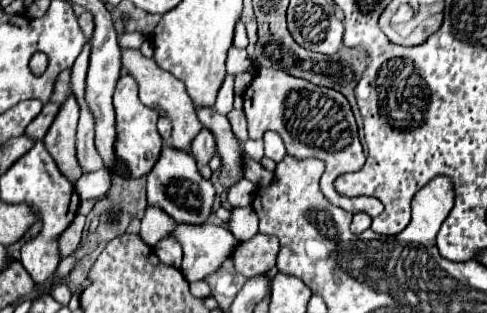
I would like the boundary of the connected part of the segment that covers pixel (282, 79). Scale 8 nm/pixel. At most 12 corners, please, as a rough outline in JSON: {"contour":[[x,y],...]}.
{"contour":[[259,66],[243,94],[249,138],[275,130],[295,158],[321,158],[325,198],[371,218],[335,178],[365,154],[345,96]]}

